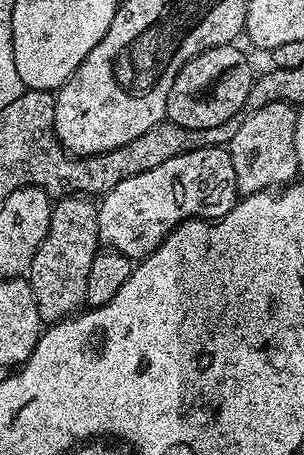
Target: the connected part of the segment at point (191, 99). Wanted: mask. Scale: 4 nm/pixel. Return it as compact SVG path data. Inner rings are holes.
M229 44L218 45L209 51L201 51L201 55L189 59L189 63L185 63L181 71L177 71L177 79L173 79L173 87L169 91L166 120L186 129L208 129L226 121L236 120L244 112L249 99L253 72L251 73L250 63L243 58L242 51L235 48L234 44Z

